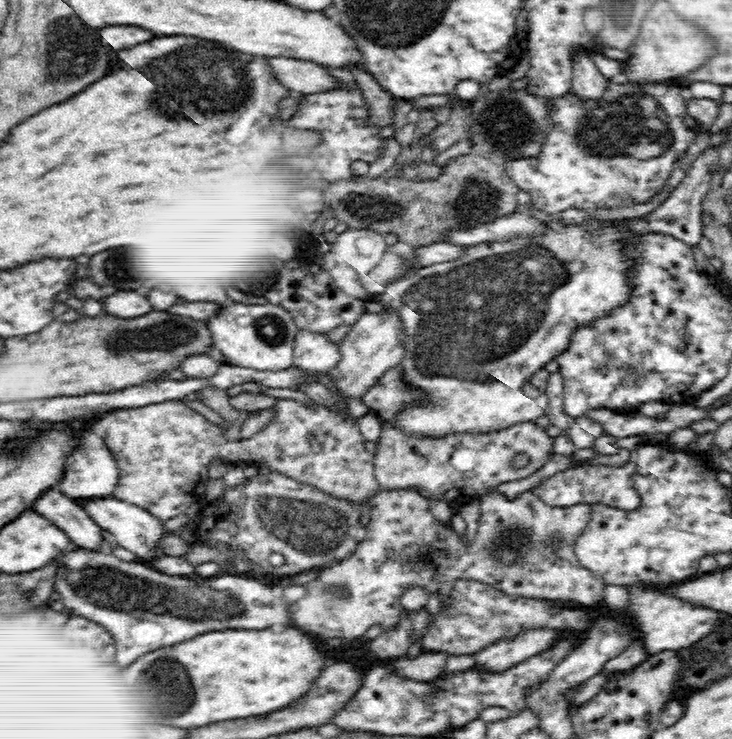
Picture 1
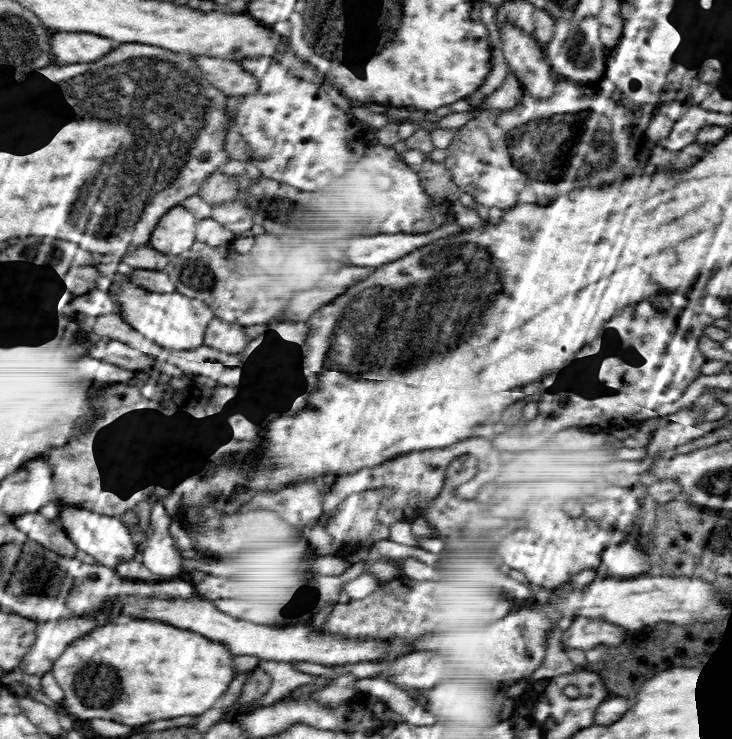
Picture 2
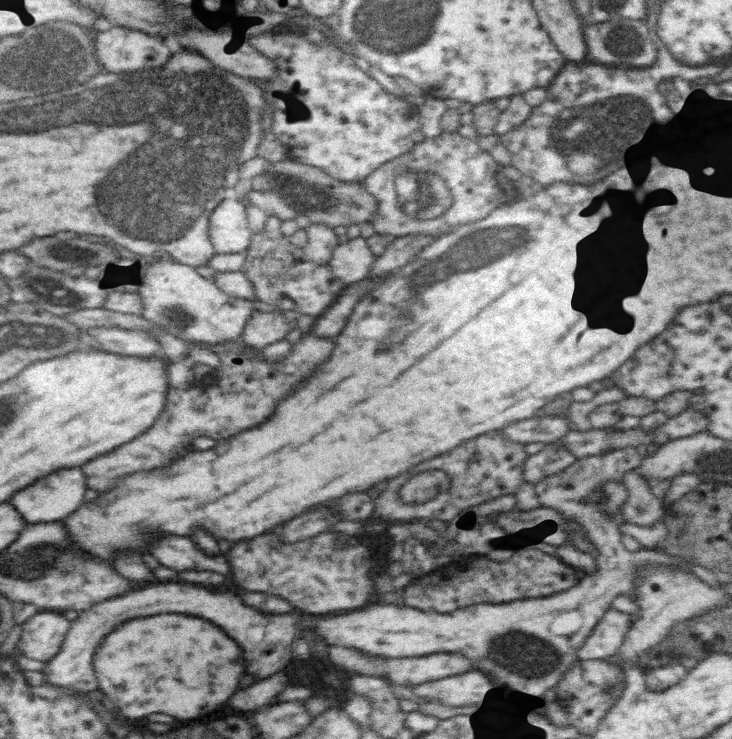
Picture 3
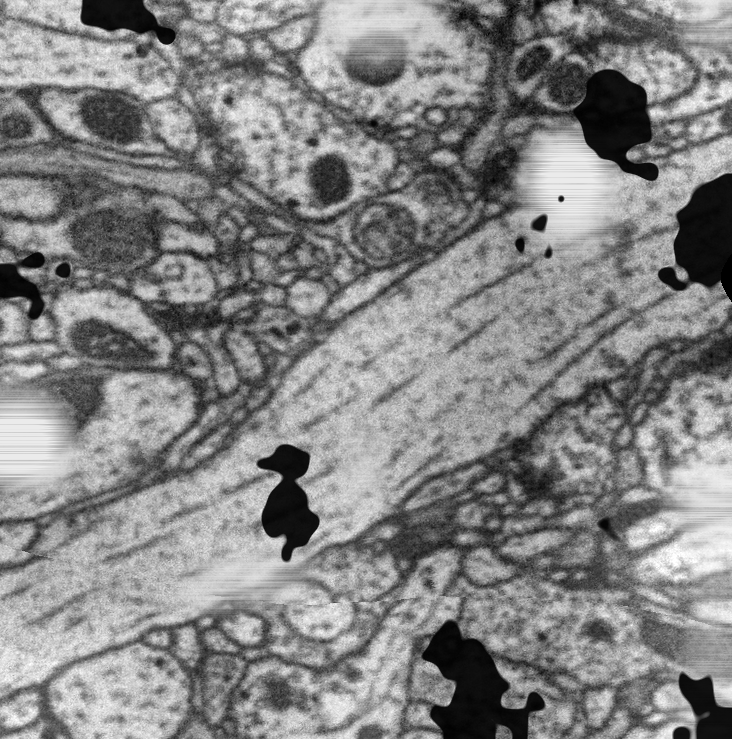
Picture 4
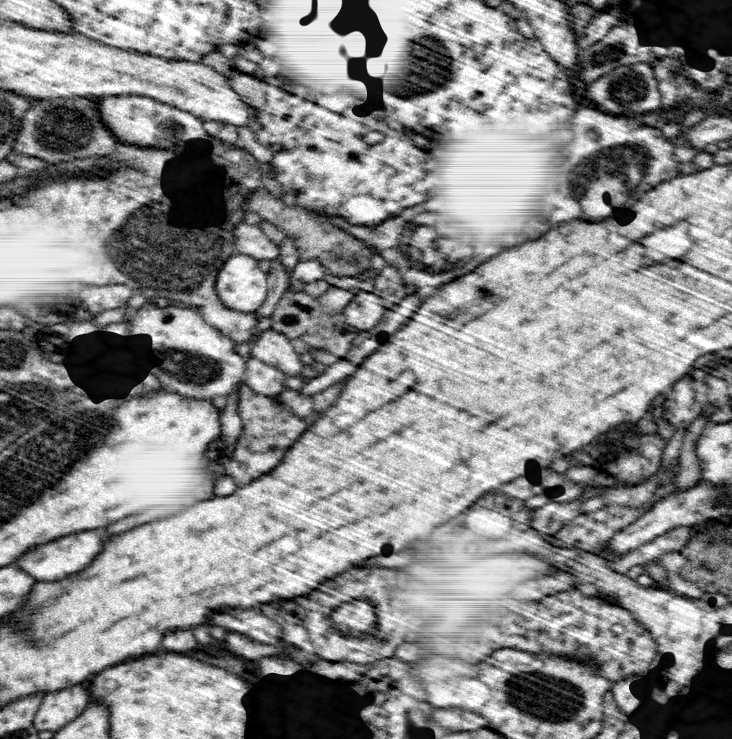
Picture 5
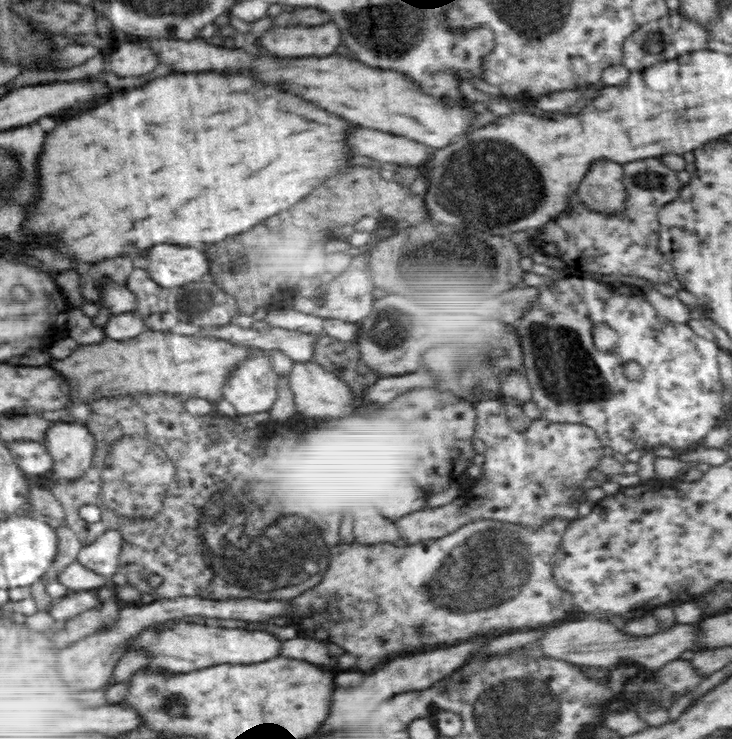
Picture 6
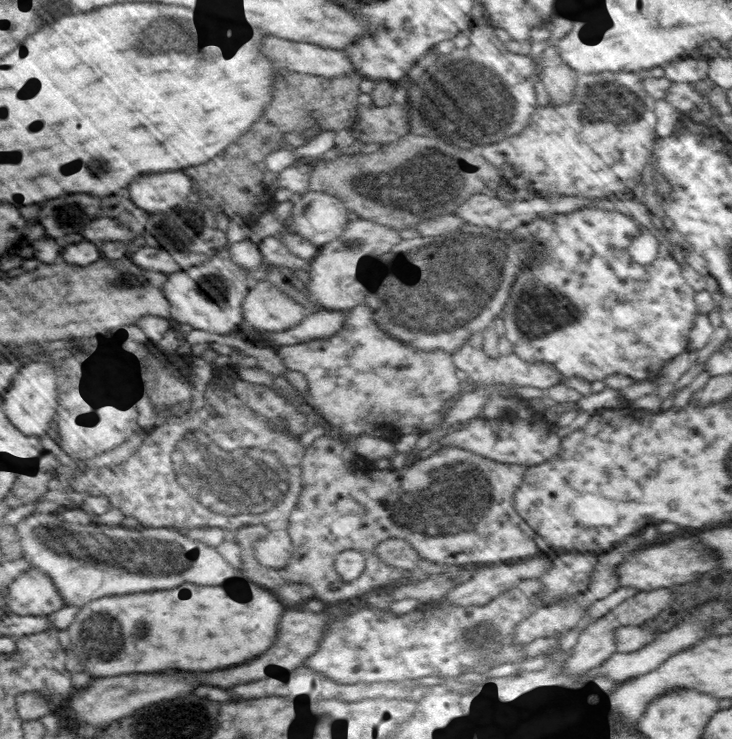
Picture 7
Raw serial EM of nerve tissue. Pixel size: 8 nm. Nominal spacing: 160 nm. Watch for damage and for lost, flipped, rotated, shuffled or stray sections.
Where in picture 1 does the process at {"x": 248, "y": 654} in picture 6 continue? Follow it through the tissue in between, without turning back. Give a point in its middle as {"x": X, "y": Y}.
{"x": 146, "y": 611}

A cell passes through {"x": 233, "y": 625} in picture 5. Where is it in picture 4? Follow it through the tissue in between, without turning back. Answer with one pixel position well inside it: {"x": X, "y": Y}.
{"x": 249, "y": 631}

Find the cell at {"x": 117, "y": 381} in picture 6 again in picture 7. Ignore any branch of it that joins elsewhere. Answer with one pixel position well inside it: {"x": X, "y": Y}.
{"x": 55, "y": 303}

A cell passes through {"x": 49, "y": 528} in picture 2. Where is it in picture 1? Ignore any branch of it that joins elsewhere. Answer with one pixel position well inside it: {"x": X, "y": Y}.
{"x": 65, "y": 514}

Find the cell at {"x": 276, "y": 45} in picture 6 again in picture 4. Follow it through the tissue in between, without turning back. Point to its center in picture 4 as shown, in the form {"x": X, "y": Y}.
{"x": 295, "y": 34}

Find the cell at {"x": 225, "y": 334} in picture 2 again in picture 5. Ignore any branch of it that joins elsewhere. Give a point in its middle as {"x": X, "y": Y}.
{"x": 261, "y": 378}

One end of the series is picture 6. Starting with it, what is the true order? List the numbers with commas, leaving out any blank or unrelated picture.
6, 7, 1, 2, 3, 5, 4

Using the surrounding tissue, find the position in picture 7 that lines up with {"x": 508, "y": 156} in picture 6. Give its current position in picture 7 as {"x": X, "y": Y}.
{"x": 480, "y": 83}

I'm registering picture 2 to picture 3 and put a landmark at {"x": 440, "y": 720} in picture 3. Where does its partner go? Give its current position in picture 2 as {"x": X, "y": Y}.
{"x": 388, "y": 732}

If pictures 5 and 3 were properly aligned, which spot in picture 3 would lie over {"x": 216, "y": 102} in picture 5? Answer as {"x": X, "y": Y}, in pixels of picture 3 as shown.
{"x": 202, "y": 45}

